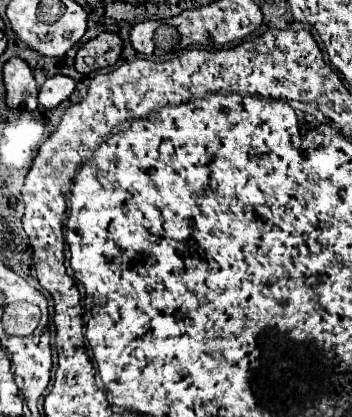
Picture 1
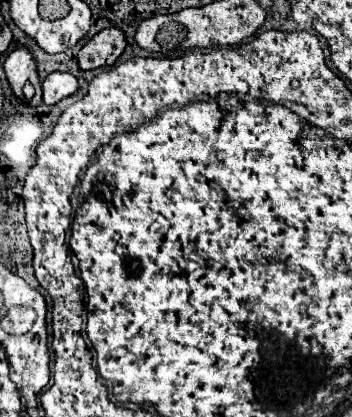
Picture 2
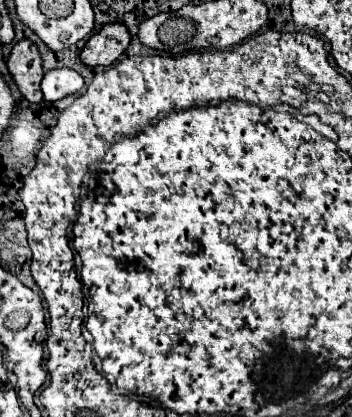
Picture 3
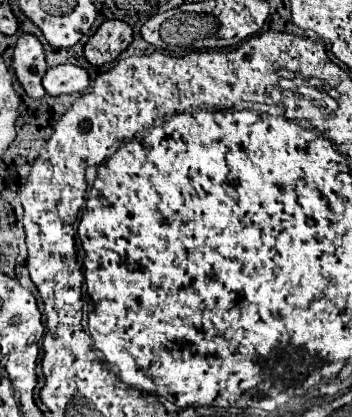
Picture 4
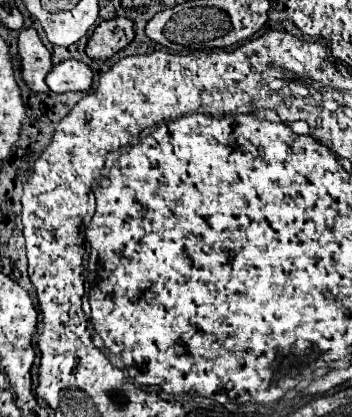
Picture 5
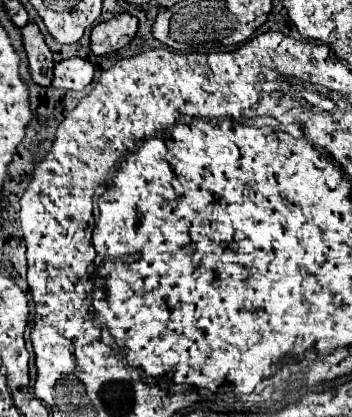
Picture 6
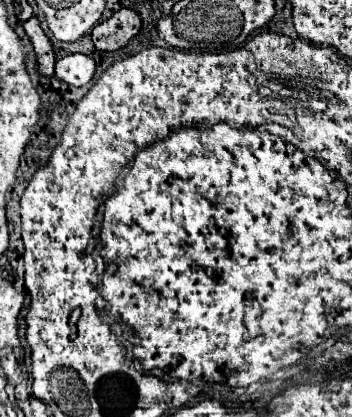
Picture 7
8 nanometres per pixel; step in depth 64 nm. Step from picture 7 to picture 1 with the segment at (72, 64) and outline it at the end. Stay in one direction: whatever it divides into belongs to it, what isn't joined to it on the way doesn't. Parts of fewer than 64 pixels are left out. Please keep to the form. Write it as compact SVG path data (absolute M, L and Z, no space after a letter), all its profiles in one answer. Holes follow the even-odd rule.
M56 74L48 78L38 94L38 104L44 108L56 108L62 100L66 100L74 92L74 80L64 74Z

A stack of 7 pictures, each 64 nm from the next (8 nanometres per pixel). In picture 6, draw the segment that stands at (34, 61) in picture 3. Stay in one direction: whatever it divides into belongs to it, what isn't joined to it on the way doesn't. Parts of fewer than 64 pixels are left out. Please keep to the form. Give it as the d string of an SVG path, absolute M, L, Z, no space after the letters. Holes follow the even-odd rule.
M28 22L22 28L22 36L24 36L24 48L28 52L28 60L30 60L32 80L40 86L50 86L54 62L52 62L52 52L46 46L40 28L34 22Z

